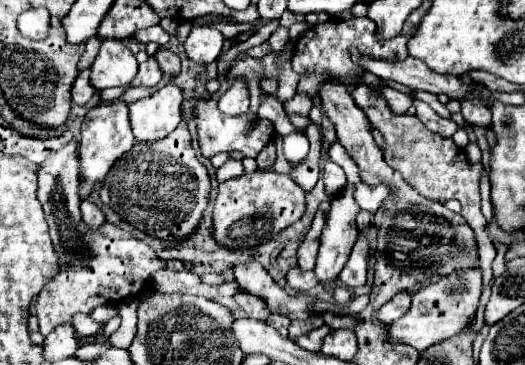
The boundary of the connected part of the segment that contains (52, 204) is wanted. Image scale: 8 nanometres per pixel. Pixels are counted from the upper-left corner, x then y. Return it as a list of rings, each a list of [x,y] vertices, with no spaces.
[[[69,141],[63,149],[53,151],[37,167],[37,199],[45,211],[49,235],[59,255],[61,271],[45,283],[37,295],[39,333],[45,337],[59,325],[73,325],[75,313],[91,315],[97,305],[115,305],[129,297],[137,297],[151,285],[151,275],[165,267],[161,257],[129,231],[119,229],[115,223],[103,223],[93,229],[83,223],[79,211],[79,163],[77,141]]]

